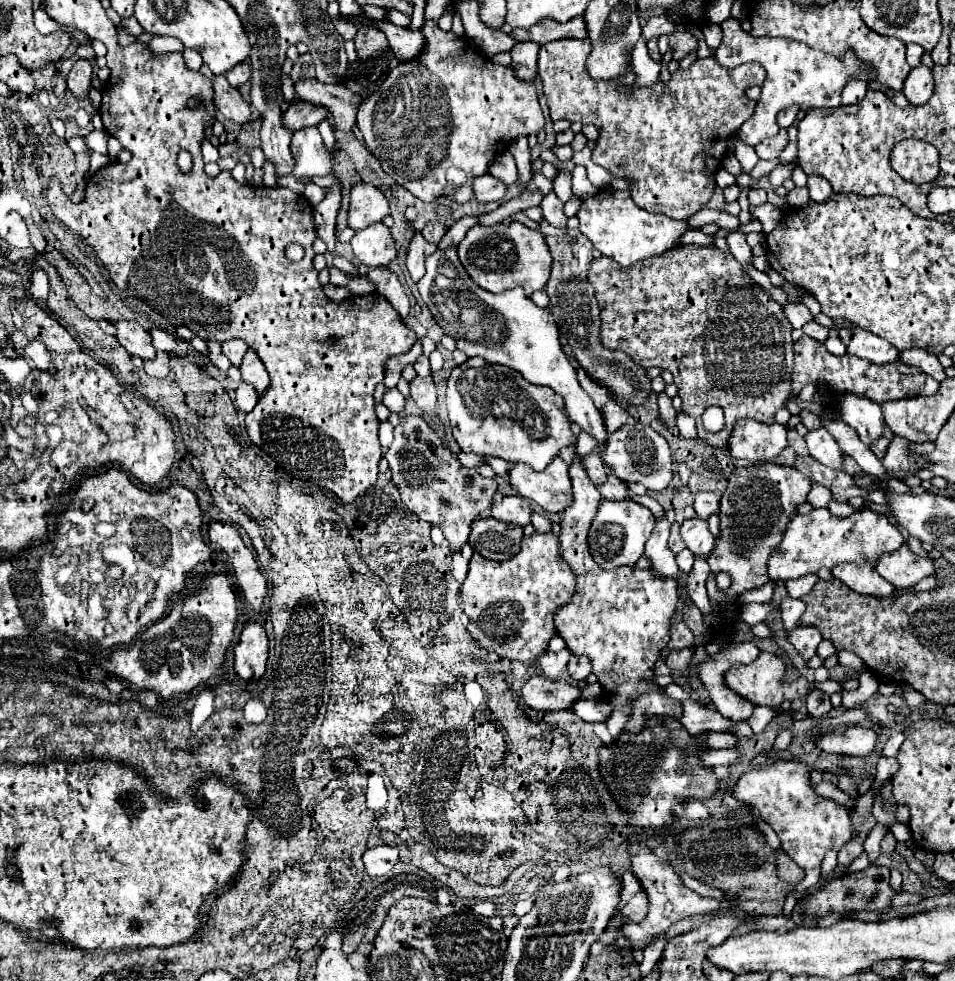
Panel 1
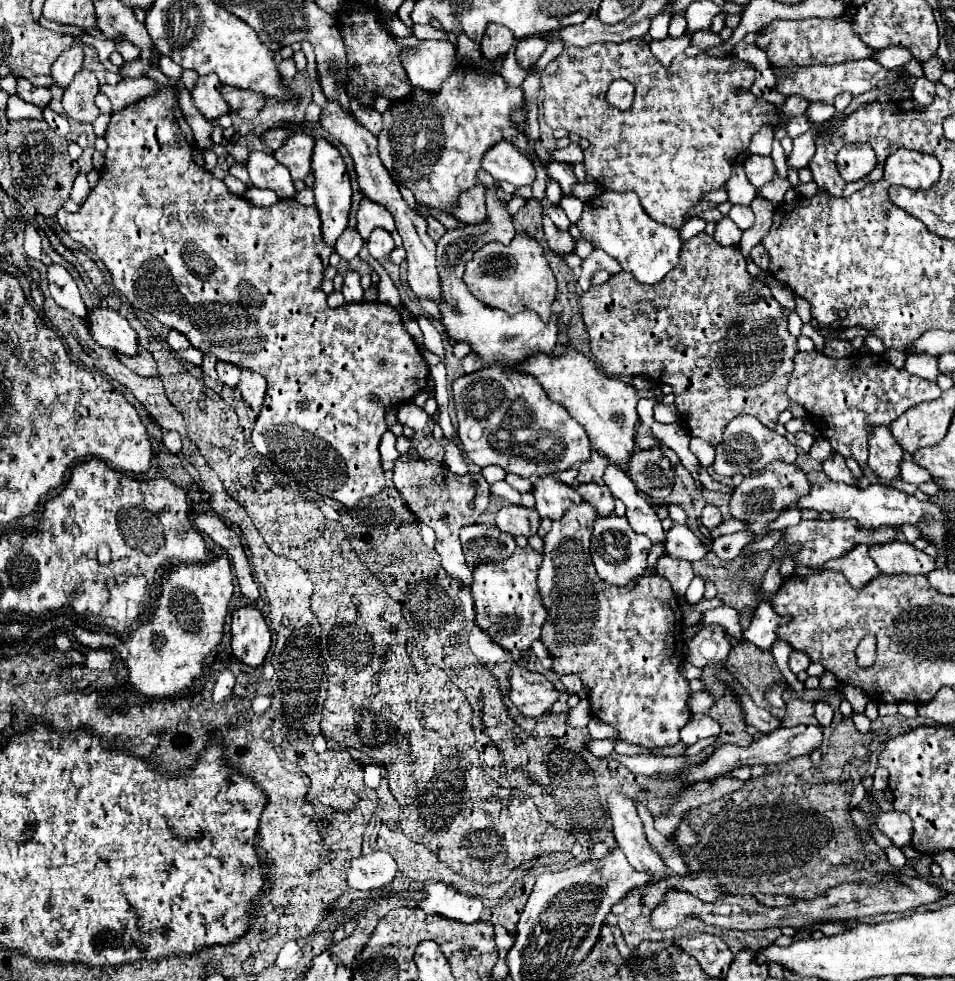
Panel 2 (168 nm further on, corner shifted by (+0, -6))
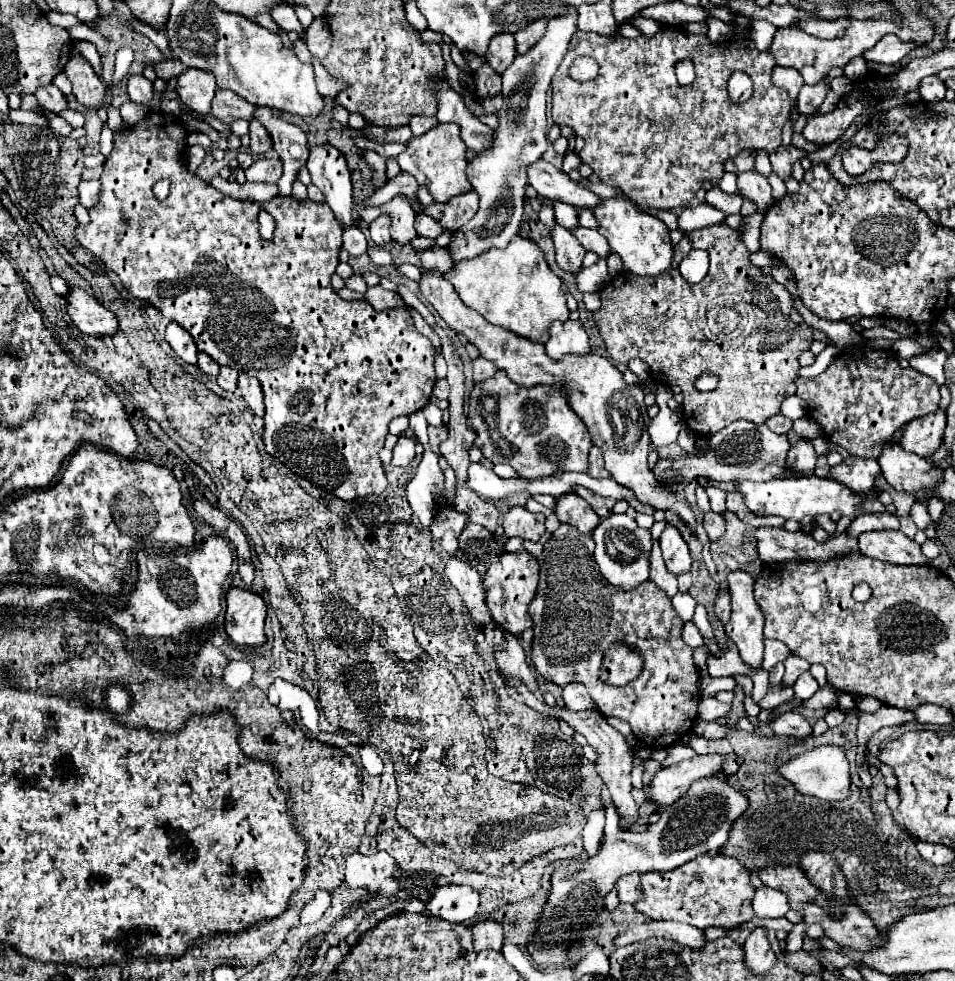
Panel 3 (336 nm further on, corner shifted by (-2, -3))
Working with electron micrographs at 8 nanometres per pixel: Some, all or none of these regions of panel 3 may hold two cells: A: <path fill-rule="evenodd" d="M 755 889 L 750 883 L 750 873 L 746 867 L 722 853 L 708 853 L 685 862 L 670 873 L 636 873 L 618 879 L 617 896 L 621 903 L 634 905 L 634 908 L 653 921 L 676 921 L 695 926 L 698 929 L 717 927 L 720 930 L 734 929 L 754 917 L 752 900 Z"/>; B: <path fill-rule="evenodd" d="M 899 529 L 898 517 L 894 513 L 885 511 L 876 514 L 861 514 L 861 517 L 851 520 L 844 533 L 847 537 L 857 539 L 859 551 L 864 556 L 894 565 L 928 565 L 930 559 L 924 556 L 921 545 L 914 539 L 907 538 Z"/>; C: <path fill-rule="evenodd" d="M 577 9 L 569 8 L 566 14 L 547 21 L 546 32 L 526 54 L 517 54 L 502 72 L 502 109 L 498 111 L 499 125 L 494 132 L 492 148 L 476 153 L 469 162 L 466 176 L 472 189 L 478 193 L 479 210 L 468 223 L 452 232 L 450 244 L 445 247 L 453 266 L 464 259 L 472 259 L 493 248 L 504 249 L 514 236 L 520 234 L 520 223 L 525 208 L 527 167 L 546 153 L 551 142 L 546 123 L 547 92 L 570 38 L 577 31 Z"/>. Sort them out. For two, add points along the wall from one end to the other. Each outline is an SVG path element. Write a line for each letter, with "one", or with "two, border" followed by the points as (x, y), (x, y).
A: two, border (641, 875), (640, 886), (642, 896), (635, 905)
B: two, border (898, 530), (872, 530), (864, 532), (857, 539)
C: one

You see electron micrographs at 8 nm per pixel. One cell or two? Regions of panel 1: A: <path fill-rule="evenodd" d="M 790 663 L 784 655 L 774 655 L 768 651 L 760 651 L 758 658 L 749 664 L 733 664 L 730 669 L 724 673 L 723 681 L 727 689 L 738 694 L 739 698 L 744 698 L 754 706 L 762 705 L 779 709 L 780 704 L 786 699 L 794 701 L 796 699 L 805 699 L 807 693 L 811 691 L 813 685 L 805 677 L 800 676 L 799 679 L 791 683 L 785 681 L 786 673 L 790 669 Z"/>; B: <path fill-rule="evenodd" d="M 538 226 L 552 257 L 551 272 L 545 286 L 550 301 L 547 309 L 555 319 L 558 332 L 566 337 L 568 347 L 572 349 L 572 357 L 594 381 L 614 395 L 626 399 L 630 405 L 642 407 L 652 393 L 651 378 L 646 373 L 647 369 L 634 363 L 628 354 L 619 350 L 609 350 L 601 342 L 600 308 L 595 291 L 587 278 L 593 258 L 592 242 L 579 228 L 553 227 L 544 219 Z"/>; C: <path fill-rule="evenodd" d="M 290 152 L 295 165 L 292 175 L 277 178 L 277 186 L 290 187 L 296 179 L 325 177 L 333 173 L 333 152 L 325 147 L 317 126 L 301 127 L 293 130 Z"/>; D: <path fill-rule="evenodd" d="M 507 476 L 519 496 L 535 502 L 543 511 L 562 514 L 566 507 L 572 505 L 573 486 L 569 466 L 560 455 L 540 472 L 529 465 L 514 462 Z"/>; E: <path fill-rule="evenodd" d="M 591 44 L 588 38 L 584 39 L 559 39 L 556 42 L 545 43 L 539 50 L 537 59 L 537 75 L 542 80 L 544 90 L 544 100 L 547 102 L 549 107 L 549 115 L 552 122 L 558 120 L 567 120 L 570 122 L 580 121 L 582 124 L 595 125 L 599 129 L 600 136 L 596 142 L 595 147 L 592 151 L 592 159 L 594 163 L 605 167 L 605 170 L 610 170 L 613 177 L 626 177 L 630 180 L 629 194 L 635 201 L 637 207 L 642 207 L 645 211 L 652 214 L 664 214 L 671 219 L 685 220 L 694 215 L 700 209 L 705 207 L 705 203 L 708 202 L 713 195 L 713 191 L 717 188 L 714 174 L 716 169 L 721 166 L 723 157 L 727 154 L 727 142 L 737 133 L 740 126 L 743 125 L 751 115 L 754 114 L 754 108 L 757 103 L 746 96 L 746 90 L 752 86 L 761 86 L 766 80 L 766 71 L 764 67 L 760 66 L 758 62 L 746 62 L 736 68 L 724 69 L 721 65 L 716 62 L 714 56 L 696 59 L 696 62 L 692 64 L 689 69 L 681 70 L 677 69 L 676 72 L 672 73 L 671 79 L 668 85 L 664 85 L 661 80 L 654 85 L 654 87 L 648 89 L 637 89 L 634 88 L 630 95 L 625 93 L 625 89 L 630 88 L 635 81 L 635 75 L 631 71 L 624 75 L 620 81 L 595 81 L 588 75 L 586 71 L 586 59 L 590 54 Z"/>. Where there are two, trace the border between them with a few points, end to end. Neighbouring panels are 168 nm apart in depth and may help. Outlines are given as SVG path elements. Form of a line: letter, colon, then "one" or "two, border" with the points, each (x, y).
A: one
B: one
C: one
D: one
E: one

